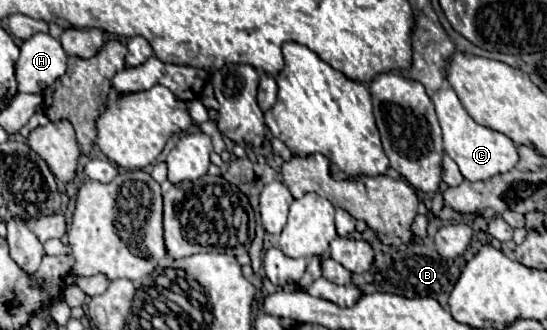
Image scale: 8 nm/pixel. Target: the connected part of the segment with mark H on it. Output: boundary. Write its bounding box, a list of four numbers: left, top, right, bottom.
[16,34,68,94]

